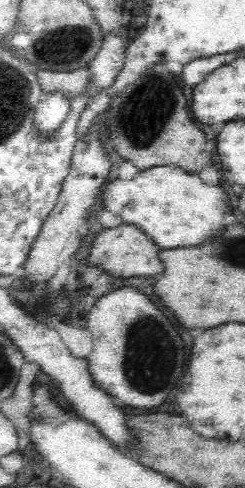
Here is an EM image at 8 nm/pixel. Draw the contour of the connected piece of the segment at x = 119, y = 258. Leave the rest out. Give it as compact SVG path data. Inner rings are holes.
M120 224L117 227L106 228L96 235L94 243L90 243L85 261L90 268L96 268L102 271L108 271L110 277L144 277L152 273L160 273L160 261L156 257L158 249L150 238L144 235L135 225Z

